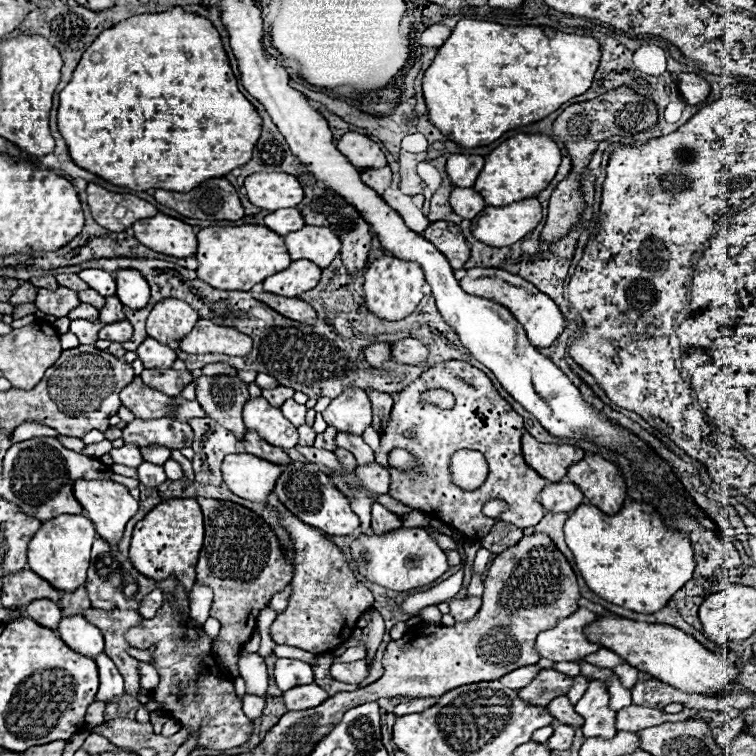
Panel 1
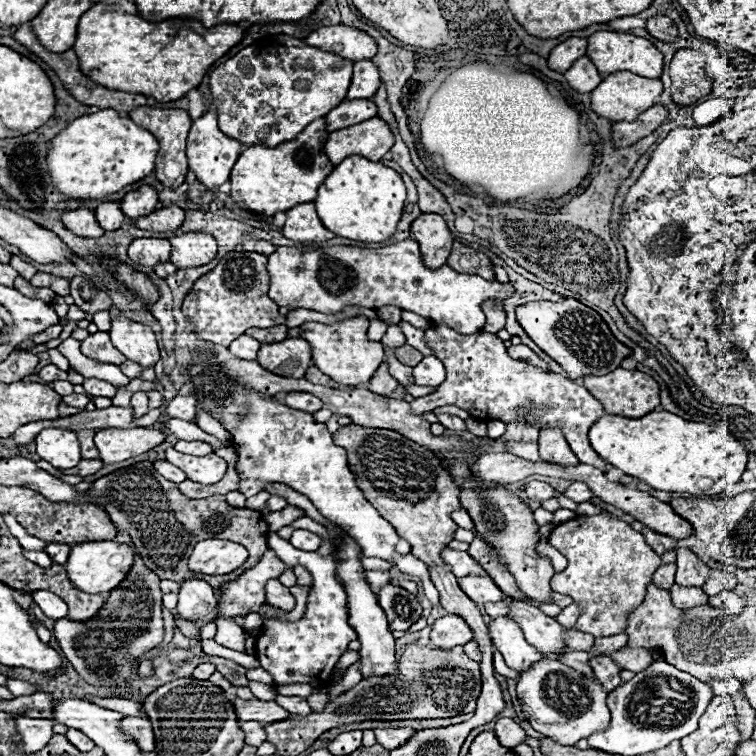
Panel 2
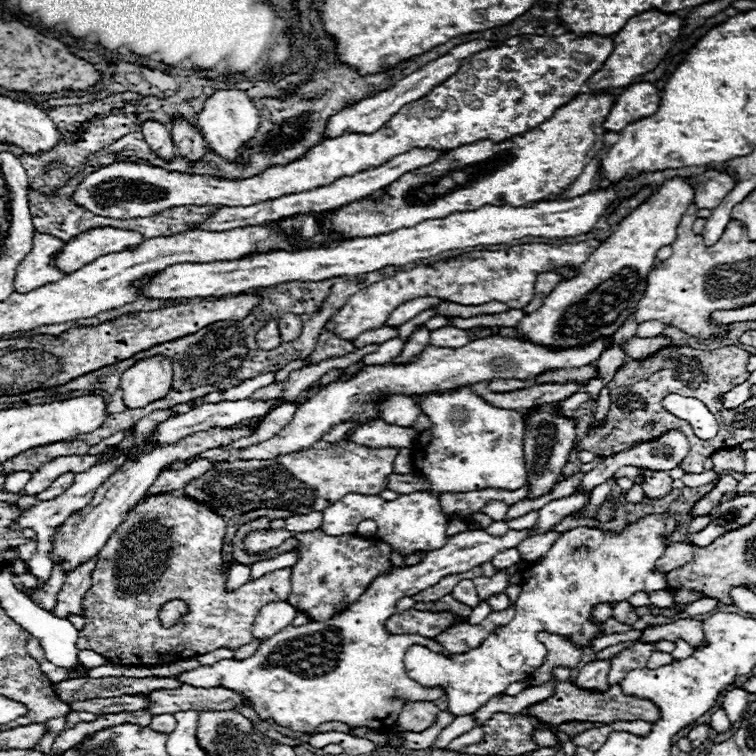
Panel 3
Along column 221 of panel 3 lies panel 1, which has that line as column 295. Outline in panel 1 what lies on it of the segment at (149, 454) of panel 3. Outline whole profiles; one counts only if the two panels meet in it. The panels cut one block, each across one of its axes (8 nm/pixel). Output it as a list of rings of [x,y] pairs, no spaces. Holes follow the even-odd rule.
[[[262,396],[248,400],[244,406],[244,424],[258,432],[262,440],[278,448],[296,446],[296,426],[288,424],[280,408],[270,406]]]

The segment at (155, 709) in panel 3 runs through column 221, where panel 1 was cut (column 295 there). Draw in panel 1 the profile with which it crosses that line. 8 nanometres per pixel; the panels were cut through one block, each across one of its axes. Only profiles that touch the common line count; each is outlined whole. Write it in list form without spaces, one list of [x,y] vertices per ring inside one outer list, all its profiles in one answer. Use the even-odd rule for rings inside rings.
[[[316,684],[296,686],[288,692],[284,692],[284,704],[288,710],[292,710],[292,708],[316,708],[316,704],[322,704],[324,700],[328,700],[328,694]]]

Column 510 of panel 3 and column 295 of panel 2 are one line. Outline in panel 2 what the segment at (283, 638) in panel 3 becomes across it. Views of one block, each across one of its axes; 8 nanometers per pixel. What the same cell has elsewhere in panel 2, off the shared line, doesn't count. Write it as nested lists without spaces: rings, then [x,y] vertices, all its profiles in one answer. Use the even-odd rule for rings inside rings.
[[[294,530],[294,534],[292,534],[292,538],[290,538],[290,542],[292,542],[292,546],[296,546],[298,550],[318,550],[320,548],[320,544],[322,544],[322,538],[318,536],[318,534],[314,534],[314,532],[308,532],[308,530]]]

